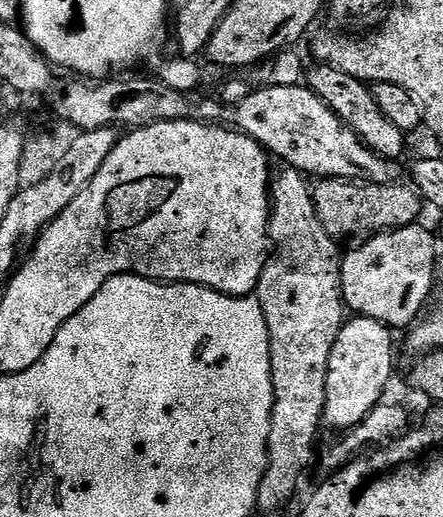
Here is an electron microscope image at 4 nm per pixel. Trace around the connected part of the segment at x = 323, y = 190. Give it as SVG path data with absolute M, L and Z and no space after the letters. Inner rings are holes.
M324 178L319 181L320 185L312 188L312 201L314 202L314 210L318 210L318 222L322 222L322 226L326 230L326 234L333 238L339 236L360 236L356 238L367 238L373 234L381 232L393 232L395 228L405 228L411 224L417 223L420 217L420 204L422 205L422 197L415 187L408 188L401 182L393 182L391 184L361 184L359 182L349 182L346 180L333 180Z

